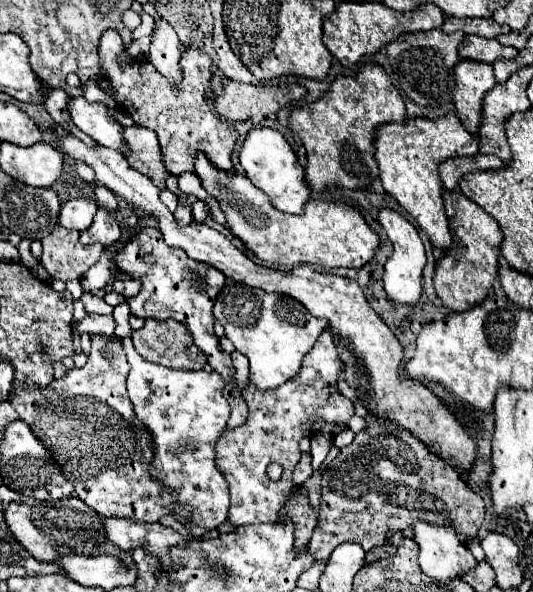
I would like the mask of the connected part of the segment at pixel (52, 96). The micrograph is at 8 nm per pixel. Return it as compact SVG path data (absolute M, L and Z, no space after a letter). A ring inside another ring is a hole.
M49 89L49 93L47 93L43 105L45 105L47 113L53 117L53 121L55 121L59 127L63 127L63 129L67 129L69 133L73 133L75 137L83 139L87 145L99 147L89 135L85 135L83 131L79 131L79 129L75 127L75 123L71 121L71 115L67 113L67 101L69 101L69 95L67 95L63 89Z

